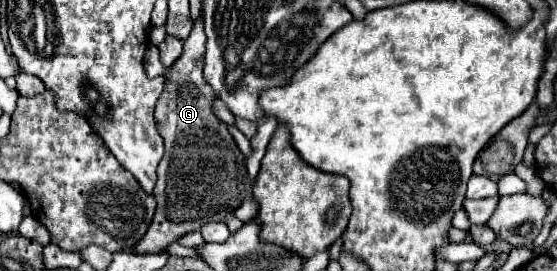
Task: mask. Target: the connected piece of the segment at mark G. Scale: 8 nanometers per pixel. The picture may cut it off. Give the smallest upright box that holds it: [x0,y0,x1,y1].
[135,23,251,255]

